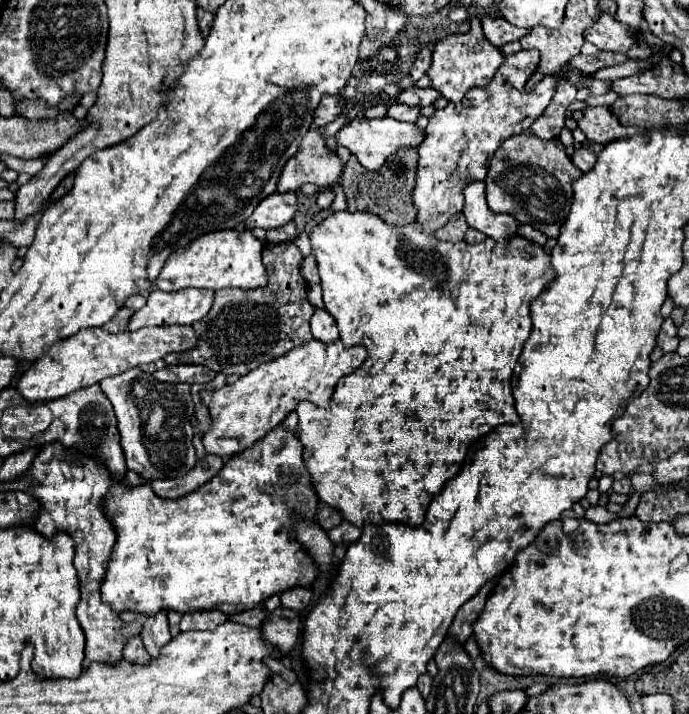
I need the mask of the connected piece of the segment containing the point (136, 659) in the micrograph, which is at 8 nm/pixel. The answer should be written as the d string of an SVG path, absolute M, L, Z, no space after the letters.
M135 636L135 638L131 638L127 642L127 646L123 650L123 658L127 662L131 662L131 664L147 664L151 660L149 654L147 654L147 650L143 648L143 642L141 642L139 636Z

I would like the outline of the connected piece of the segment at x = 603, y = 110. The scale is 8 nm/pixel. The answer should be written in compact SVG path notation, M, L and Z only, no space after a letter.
M607 106L585 108L583 118L577 124L591 142L597 142L597 144L603 144L603 146L613 142L613 140L625 138L625 136L643 134L643 130L639 130L639 128L621 126L619 118L615 118L615 114Z

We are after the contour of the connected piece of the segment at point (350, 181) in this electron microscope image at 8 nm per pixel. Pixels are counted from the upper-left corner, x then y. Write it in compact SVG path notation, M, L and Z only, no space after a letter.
M403 150L397 156L389 158L383 168L377 172L365 170L353 156L345 164L345 172L341 176L341 186L347 198L347 210L367 210L377 214L391 226L405 226L415 220L415 208L411 204L411 192L415 186L417 172L417 150Z

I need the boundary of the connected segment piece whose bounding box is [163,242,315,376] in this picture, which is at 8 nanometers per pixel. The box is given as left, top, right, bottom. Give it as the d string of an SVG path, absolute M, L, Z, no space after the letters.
M295 242L265 244L263 266L269 274L269 284L255 290L219 290L215 292L215 302L201 322L193 322L195 334L199 332L199 342L195 350L183 354L167 354L165 364L203 364L215 372L243 376L255 370L259 364L271 362L295 346L301 346L313 338L309 330L309 318L315 308L307 300L305 280L299 272L303 256L299 254Z

